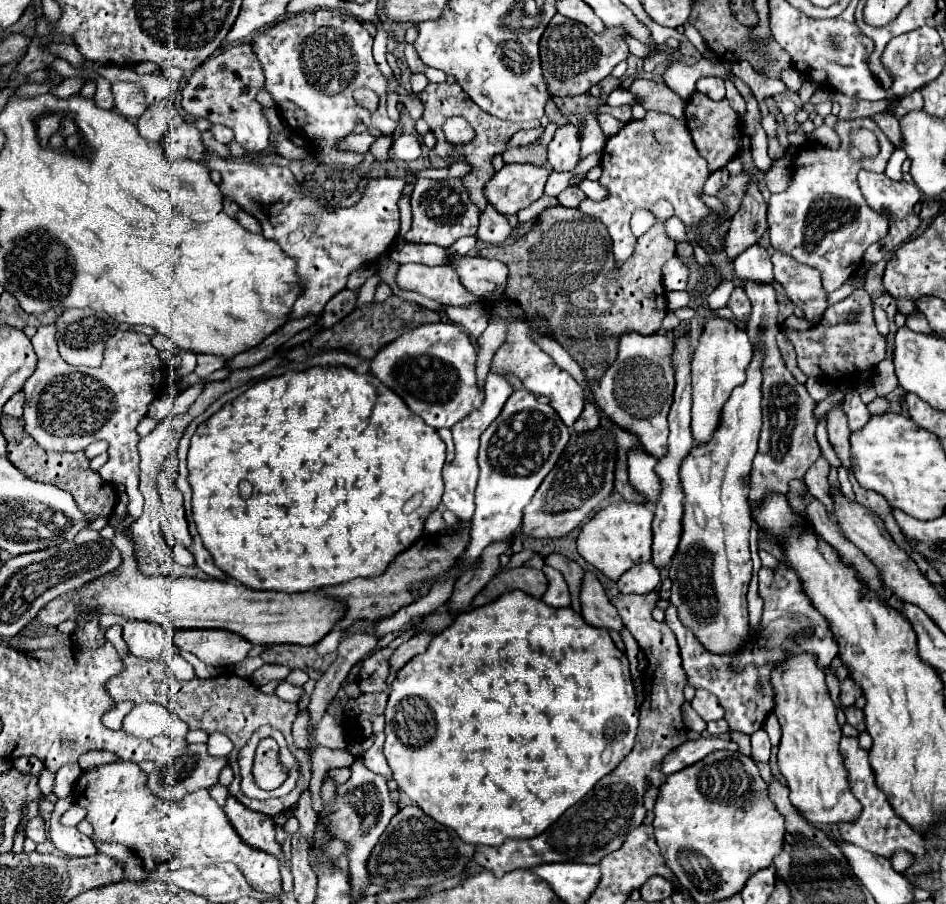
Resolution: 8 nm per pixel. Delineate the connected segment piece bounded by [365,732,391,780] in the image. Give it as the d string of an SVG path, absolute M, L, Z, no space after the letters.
M383 732L375 734L373 746L365 752L365 766L367 766L371 772L381 774L381 776L385 776L387 780L391 780L391 770L389 770L389 766L387 766L385 756L383 756L383 742L385 742L385 734L383 734Z

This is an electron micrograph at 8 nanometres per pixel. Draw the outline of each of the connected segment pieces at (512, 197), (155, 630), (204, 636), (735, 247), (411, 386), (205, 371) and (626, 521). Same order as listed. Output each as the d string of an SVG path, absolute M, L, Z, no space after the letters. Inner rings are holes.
M507 164L489 180L485 196L501 214L517 214L543 196L551 170L535 164Z
M125 622L123 638L129 644L129 650L133 652L133 656L143 660L169 658L171 654L177 652L167 630L151 622Z
M179 630L175 644L209 666L233 666L245 660L253 648L251 642L227 630Z
M751 182L743 198L743 206L731 218L731 228L725 236L727 260L733 262L743 250L757 244L763 238L765 230L767 230L767 204L757 184Z
M453 322L423 324L415 330L407 330L389 342L371 360L369 372L375 374L387 388L403 398L403 402L431 428L453 428L475 406L481 406L485 394L475 380L475 346L469 332Z
M199 354L197 356L197 368L195 368L195 374L199 378L205 378L209 376L211 372L223 368L223 358L219 356L209 356L209 354Z
M613 502L607 508L599 510L579 532L577 552L595 566L609 580L619 580L623 572L639 562L651 560L651 520L653 510L649 506L629 504L629 502Z

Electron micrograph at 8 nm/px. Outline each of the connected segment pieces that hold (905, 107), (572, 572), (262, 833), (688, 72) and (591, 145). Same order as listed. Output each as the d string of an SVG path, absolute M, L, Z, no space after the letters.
M913 92L913 94L909 94L909 96L903 98L903 102L893 110L893 114L897 118L901 118L901 116L905 116L911 110L921 110L921 108L923 108L923 100L919 98L919 92Z
M551 554L549 558L545 558L545 564L557 568L557 570L563 574L563 578L565 578L565 582L567 582L567 586L569 586L571 598L573 598L571 608L573 608L575 612L581 612L579 590L581 590L581 582L583 582L583 574L585 574L585 570L583 570L577 562L569 560L569 558L561 556L561 554Z
M233 796L227 798L225 814L235 828L235 832L241 836L241 840L257 850L263 850L277 860L283 860L281 844L275 838L275 822L273 818L267 818L265 814L251 812L245 806L241 806Z
M701 58L699 62L695 62L693 66L689 64L683 64L683 62L671 62L667 66L667 70L663 70L663 82L673 90L677 92L683 100L689 100L689 96L695 94L695 82L701 78L701 76L723 76L723 78L729 78L723 64L717 62L717 64L711 64L709 60Z
M585 114L585 135L580 139L580 156L581 160L593 152L601 152L605 148L605 134L601 132L599 124L597 124L597 116L595 114Z

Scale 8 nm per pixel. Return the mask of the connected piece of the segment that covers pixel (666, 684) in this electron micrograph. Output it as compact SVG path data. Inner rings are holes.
M653 590L649 594L617 594L611 598L611 604L617 608L625 628L639 642L641 650L647 658L647 668L643 672L645 700L641 704L641 720L637 742L633 750L623 758L619 768L607 774L603 780L595 784L595 788L571 806L557 824L549 826L541 836L531 840L507 840L499 848L477 846L474 859L483 868L491 870L495 876L505 876L517 868L533 868L549 862L583 862L583 864L599 864L603 856L621 848L627 834L635 830L645 818L643 794L651 786L661 786L667 776L661 772L663 758L681 746L687 740L687 728L681 716L683 704L683 688L687 684L687 674L681 666L677 638L665 622L653 620L651 612L659 600L659 592Z

